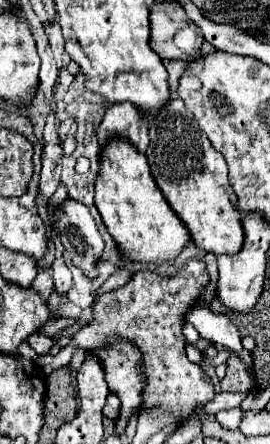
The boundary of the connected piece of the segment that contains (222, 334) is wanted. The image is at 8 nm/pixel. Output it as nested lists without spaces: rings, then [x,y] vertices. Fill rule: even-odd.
[[[193,307],[187,312],[185,321],[191,323],[203,339],[211,341],[213,345],[229,347],[239,356],[246,369],[252,368],[251,352],[244,349],[240,333],[228,317],[213,315],[205,307]]]

